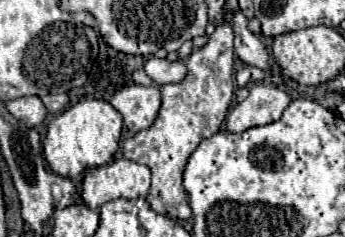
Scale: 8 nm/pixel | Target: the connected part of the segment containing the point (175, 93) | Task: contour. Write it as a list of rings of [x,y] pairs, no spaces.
[[[221,20],[217,22],[215,32],[209,36],[209,42],[185,60],[185,78],[177,84],[167,84],[161,88],[163,104],[153,126],[129,136],[123,142],[123,156],[149,166],[149,170],[153,172],[147,200],[159,214],[179,220],[187,220],[191,216],[191,206],[183,188],[183,170],[199,142],[217,134],[227,116],[235,90],[233,58],[233,24],[229,20]]]

